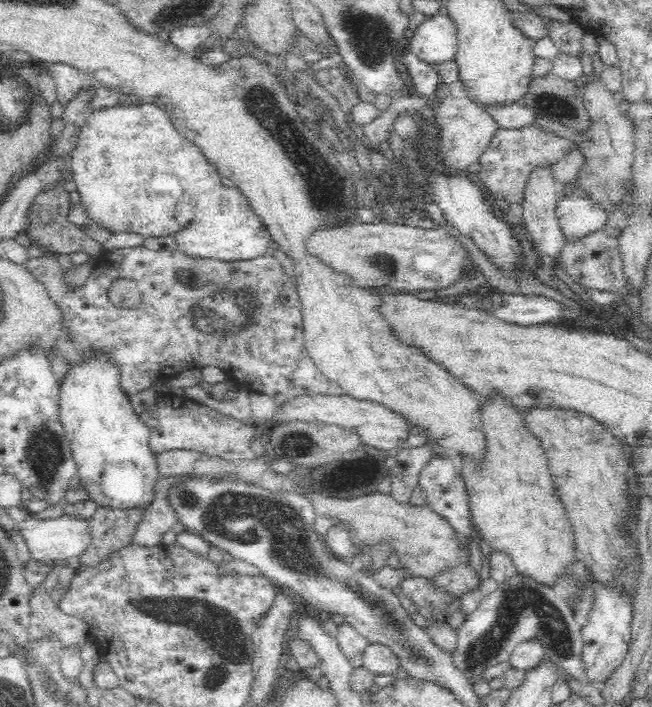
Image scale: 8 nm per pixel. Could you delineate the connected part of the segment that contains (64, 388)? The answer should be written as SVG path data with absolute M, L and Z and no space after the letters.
M86 360L83 365L70 368L60 385L60 420L76 463L76 475L80 479L81 488L88 492L89 500L102 510L138 510L141 514L150 510L160 497L156 493L156 482L161 477L159 463L148 446L148 427L140 421L128 396L118 387L116 369L112 368L112 365L104 364L104 361Z

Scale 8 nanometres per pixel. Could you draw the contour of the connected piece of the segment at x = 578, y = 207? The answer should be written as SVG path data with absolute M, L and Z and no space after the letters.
M563 191L559 197L556 209L558 225L560 225L560 236L563 244L577 244L591 236L605 230L608 214L592 204L592 201L580 200L580 197L564 197Z

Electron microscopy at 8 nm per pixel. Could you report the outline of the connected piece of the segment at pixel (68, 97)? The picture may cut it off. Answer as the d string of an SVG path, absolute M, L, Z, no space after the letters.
M62 63L48 65L46 72L54 80L57 87L57 101L65 109L76 97L83 94L84 82L78 70Z

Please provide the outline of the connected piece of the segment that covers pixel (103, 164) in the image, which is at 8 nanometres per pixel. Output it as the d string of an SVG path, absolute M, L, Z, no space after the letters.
M153 104L118 105L89 114L86 124L81 128L69 169L73 172L73 181L76 183L77 191L80 193L80 200L77 204L81 208L81 212L83 212L83 218L88 218L94 224L100 224L108 232L138 234L145 239L175 236L179 246L178 250L189 257L224 262L251 261L253 258L264 256L268 252L270 240L273 241L273 236L269 233L268 227L263 223L263 219L255 213L248 197L243 192L240 192L238 187L227 187L221 181L222 176L216 170L216 167L210 165L201 154L201 151L176 130L168 114L159 106Z

